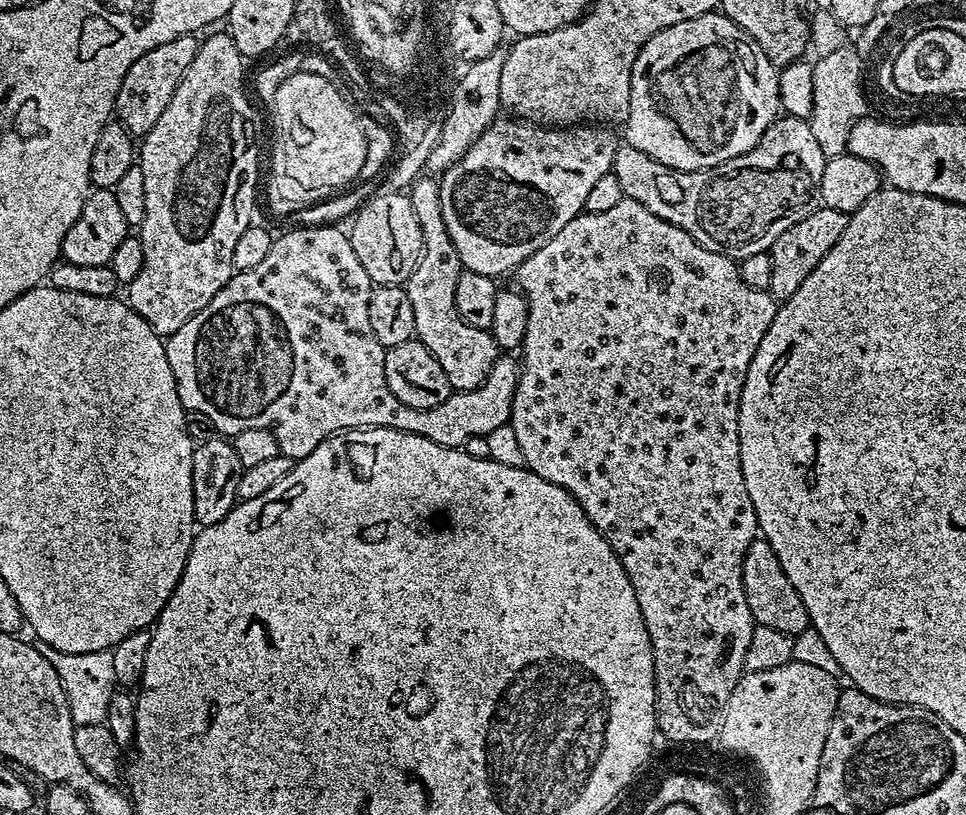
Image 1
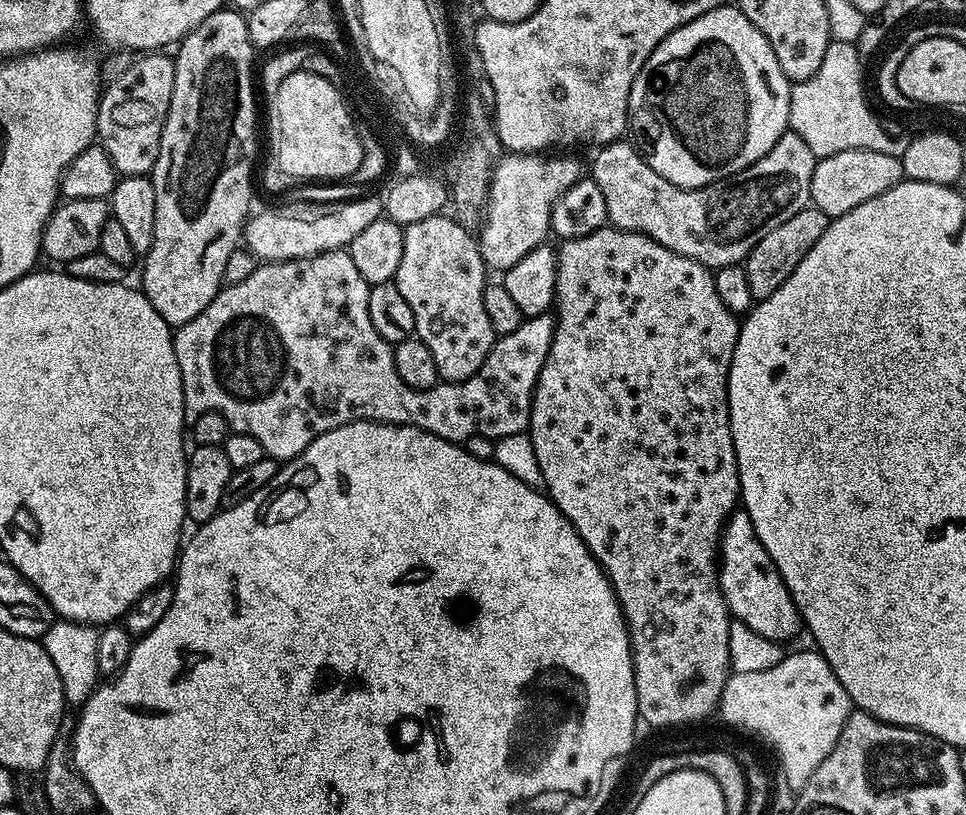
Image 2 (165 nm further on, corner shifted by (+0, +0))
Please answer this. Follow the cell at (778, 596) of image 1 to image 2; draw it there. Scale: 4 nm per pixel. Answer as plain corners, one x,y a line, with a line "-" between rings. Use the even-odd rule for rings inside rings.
733,512
724,525
718,553
718,579
729,613
745,623
755,634
787,642
796,631
801,631
802,621
796,603
788,593
788,587
780,577
770,554
766,554
766,546
762,546
748,512

